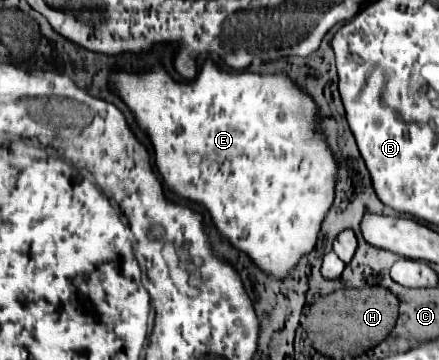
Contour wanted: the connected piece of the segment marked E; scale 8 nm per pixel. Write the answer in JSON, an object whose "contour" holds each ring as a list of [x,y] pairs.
{"contour":[[[205,61],[199,75],[201,77],[197,77],[193,83],[175,83],[171,79],[171,75],[163,69],[155,69],[149,73],[125,73],[123,71],[123,73],[111,75],[111,87],[129,105],[137,123],[149,133],[149,139],[155,149],[155,165],[157,165],[159,173],[163,175],[165,183],[171,185],[172,190],[182,199],[205,207],[211,213],[213,223],[219,227],[219,231],[237,249],[245,251],[255,261],[257,267],[261,267],[267,273],[273,273],[275,277],[287,277],[289,269],[293,269],[299,263],[299,259],[313,249],[321,221],[323,221],[325,213],[329,211],[329,205],[333,203],[333,181],[335,181],[337,165],[333,161],[333,155],[329,153],[329,147],[325,145],[323,135],[317,133],[317,121],[315,121],[317,107],[309,95],[305,95],[295,83],[291,83],[291,79],[285,73],[275,73],[275,75],[229,73],[229,71],[223,71],[219,65],[215,65],[213,61]]]}

